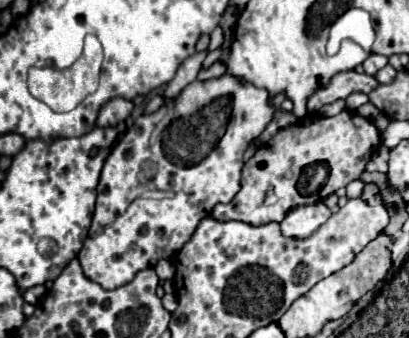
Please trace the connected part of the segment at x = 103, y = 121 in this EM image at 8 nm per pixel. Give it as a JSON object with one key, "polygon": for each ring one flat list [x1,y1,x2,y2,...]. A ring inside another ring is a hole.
{"polygon":[[116,97,114,101,108,101,102,107,102,113,98,115,96,125,98,127,114,127,114,125,126,121,130,117,132,109,134,109,134,103,132,101,122,99,122,97]]}

